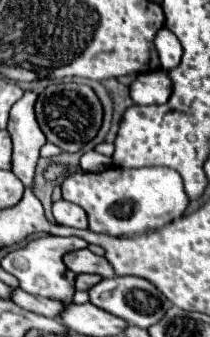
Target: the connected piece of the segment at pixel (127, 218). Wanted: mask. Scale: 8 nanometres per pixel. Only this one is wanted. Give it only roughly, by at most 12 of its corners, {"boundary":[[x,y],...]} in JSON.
{"boundary":[[168,167],[74,173],[62,197],[90,231],[136,235],[182,217]]}

